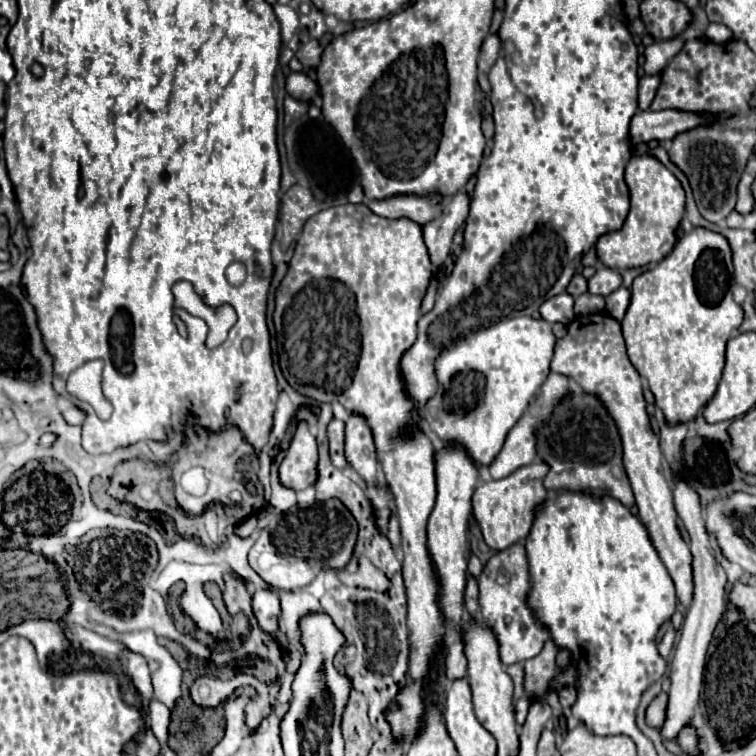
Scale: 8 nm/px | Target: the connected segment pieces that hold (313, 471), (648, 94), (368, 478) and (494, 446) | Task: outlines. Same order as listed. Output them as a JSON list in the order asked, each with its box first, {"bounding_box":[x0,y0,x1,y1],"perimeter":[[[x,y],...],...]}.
[{"bounding_box":[279,422,317,492],"perimeter":[[[297,422],[291,446],[279,464],[279,482],[285,488],[301,492],[317,482],[317,442],[307,422]]]},{"bounding_box":[639,76,659,110],"perimeter":[[[645,76],[639,80],[639,110],[649,110],[657,86],[659,86],[659,76]]]},{"bounding_box":[345,414,377,486],"perimeter":[[[351,414],[345,422],[345,454],[363,480],[377,486],[377,448],[371,428],[361,414]]]},{"bounding_box":[423,316,555,464],"perimeter":[[[521,316],[483,328],[463,338],[455,346],[447,348],[445,352],[441,352],[441,356],[435,362],[439,390],[423,408],[423,418],[429,424],[427,430],[435,432],[443,444],[457,442],[465,446],[475,462],[491,464],[493,458],[499,454],[507,432],[527,410],[531,396],[535,396],[543,380],[547,380],[553,346],[555,346],[555,336],[549,322],[545,322],[543,318],[537,320],[531,316]]]}]

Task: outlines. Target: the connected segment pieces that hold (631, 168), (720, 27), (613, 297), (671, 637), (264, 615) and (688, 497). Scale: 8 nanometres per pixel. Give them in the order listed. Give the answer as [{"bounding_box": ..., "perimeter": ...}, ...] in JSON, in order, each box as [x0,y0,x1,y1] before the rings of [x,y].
[{"bounding_box":[597,156,685,270],"perimeter":[[[631,156],[625,168],[631,208],[621,230],[603,234],[597,244],[597,260],[613,270],[657,264],[677,242],[677,228],[685,214],[685,192],[679,180],[653,156]]]},{"bounding_box":[705,23,733,44],"perimeter":[[[710,23],[705,31],[705,37],[718,44],[725,44],[725,42],[733,39],[733,34],[723,24]]]},{"bounding_box":[605,286,631,322],"perimeter":[[[625,286],[617,288],[615,292],[611,292],[605,298],[605,310],[607,310],[607,314],[611,314],[613,318],[617,318],[621,322],[623,316],[625,316],[625,310],[629,306],[629,298],[631,298],[631,292]]]},{"bounding_box":[657,628,677,658],"perimeter":[[[669,628],[669,630],[663,634],[661,642],[657,644],[657,648],[659,648],[659,654],[661,654],[663,658],[667,658],[667,656],[673,652],[673,646],[675,646],[675,636],[677,636],[677,632],[675,632],[673,628]]]},{"bounding_box":[253,590,281,632],"perimeter":[[[259,590],[253,594],[253,614],[265,632],[273,632],[279,626],[279,616],[281,616],[281,606],[279,598],[271,590]]]},{"bounding_box":[661,480,727,740],"perimeter":[[[683,480],[675,482],[673,488],[673,498],[675,498],[675,510],[681,518],[681,522],[685,524],[687,532],[689,532],[689,548],[693,554],[693,600],[689,606],[689,612],[685,616],[685,624],[679,636],[679,642],[675,646],[675,654],[673,654],[673,662],[671,662],[671,690],[669,690],[669,708],[667,708],[667,720],[661,728],[661,736],[665,740],[673,740],[677,736],[677,732],[689,722],[693,720],[693,714],[699,707],[700,694],[703,687],[703,664],[705,664],[705,654],[707,654],[707,646],[711,640],[711,634],[717,626],[717,622],[721,620],[723,612],[727,610],[725,604],[725,584],[727,584],[727,576],[725,570],[721,568],[715,550],[711,548],[711,540],[707,530],[703,528],[703,510],[699,504],[699,496],[697,492]]]}]

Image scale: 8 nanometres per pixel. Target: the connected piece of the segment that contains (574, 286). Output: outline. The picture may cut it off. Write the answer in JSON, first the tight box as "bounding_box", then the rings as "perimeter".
{"bounding_box":[567,274,587,296],"perimeter":[[[575,274],[575,276],[571,278],[569,286],[567,286],[567,292],[569,292],[571,296],[579,296],[579,294],[587,292],[587,280],[585,280],[581,274]]]}

